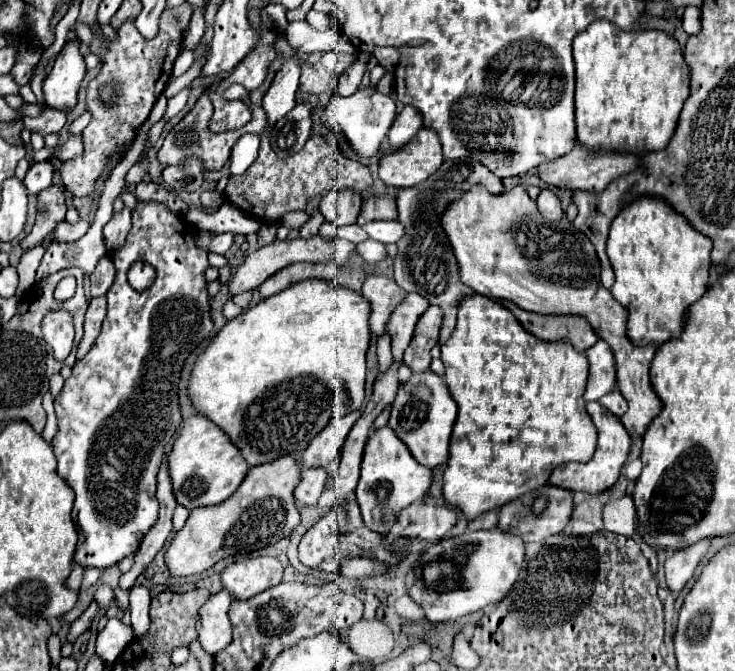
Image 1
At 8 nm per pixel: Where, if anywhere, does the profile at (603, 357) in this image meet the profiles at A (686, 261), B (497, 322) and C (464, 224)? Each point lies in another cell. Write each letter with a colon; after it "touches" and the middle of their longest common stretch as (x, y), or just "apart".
A: apart
B: touches (587, 376)
C: touches (613, 359)

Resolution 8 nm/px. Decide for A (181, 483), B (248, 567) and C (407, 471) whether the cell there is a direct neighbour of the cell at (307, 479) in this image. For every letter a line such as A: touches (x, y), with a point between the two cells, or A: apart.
A: apart
B: apart
C: apart

